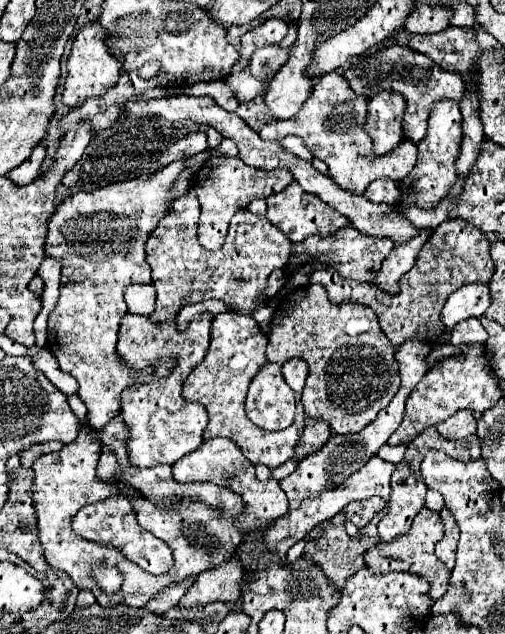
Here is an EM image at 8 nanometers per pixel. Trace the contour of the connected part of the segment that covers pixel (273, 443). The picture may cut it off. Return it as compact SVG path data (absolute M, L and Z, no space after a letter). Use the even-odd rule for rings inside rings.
M234 311L216 315L212 319L210 351L206 353L204 361L184 381L182 397L186 401L196 401L206 407L208 425L204 431L204 441L214 439L214 437L228 437L230 441L234 441L240 447L240 451L252 465L266 465L266 467L274 469L294 457L294 449L300 439L306 413L304 413L304 407L302 407L300 395L298 395L296 419L284 431L268 433L268 431L256 427L246 417L246 411L244 411L244 399L248 393L246 389L248 389L250 381L254 379L254 375L266 363L266 355L264 355L266 345L268 345L268 337L260 331L258 323L250 315L240 315Z

